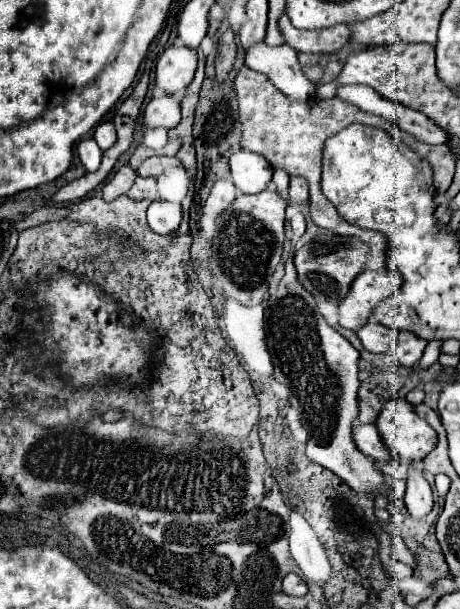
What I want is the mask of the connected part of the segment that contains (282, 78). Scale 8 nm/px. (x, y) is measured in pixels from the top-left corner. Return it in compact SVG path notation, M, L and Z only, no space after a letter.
M257 43L247 51L245 65L269 75L271 83L291 99L309 99L313 95L313 83L303 75L297 53L291 47L287 51L275 51L265 43Z

